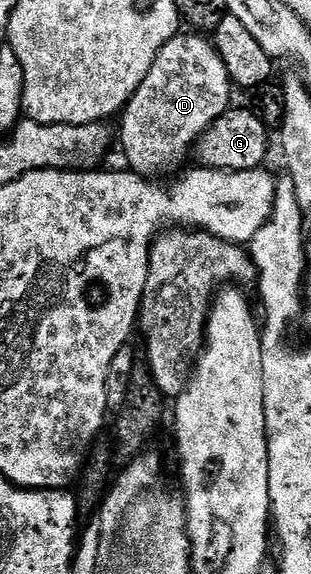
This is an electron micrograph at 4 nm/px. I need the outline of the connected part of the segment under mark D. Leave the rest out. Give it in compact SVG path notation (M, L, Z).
M179 33L161 48L143 83L120 115L120 141L131 172L147 179L158 179L180 168L203 131L231 108L232 82L213 42L198 33Z

